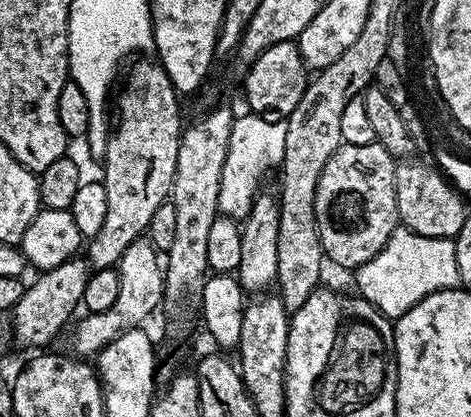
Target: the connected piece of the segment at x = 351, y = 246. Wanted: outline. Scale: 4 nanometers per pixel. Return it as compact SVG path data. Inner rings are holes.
M377 141L367 145L343 143L332 159L324 163L320 183L316 183L316 227L329 264L357 271L385 247L395 229L399 228L395 164L396 158L388 155Z

